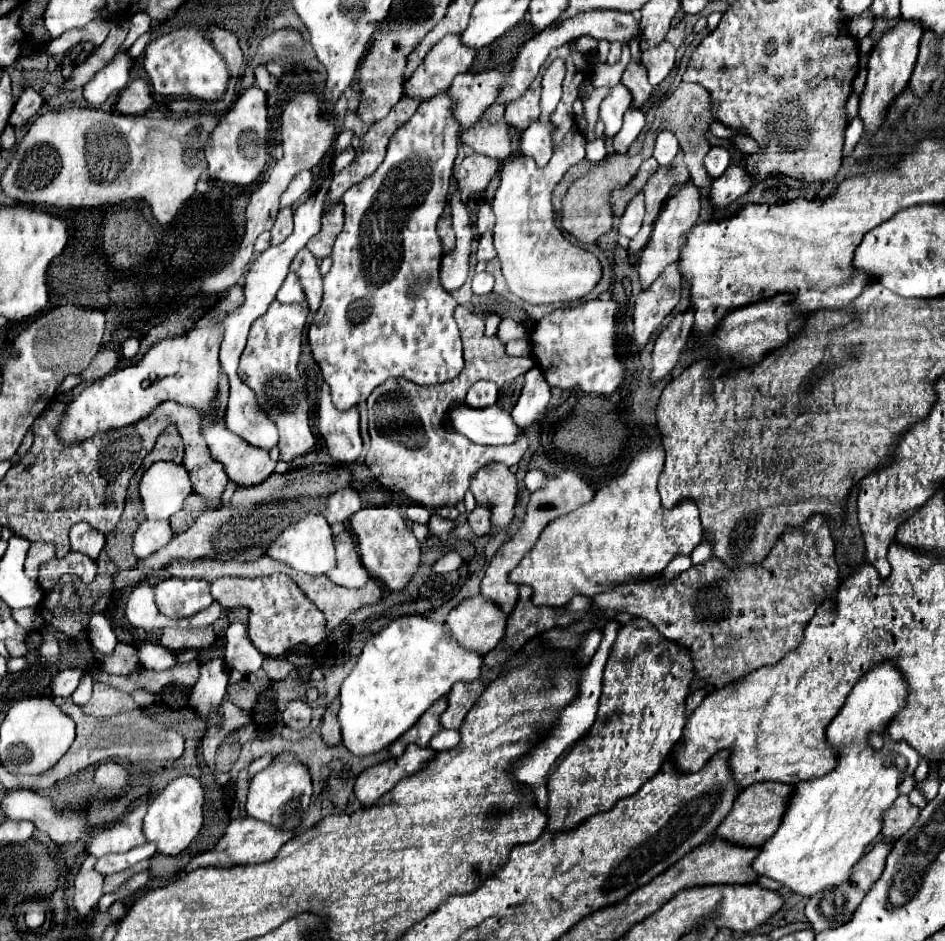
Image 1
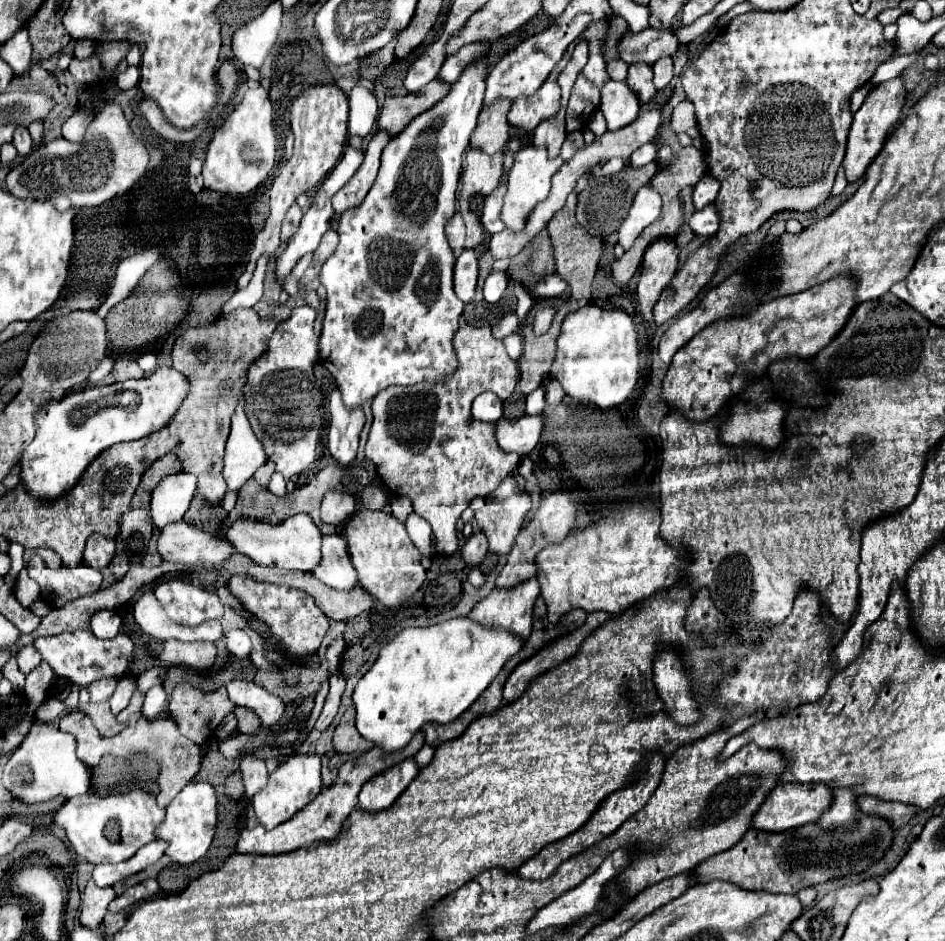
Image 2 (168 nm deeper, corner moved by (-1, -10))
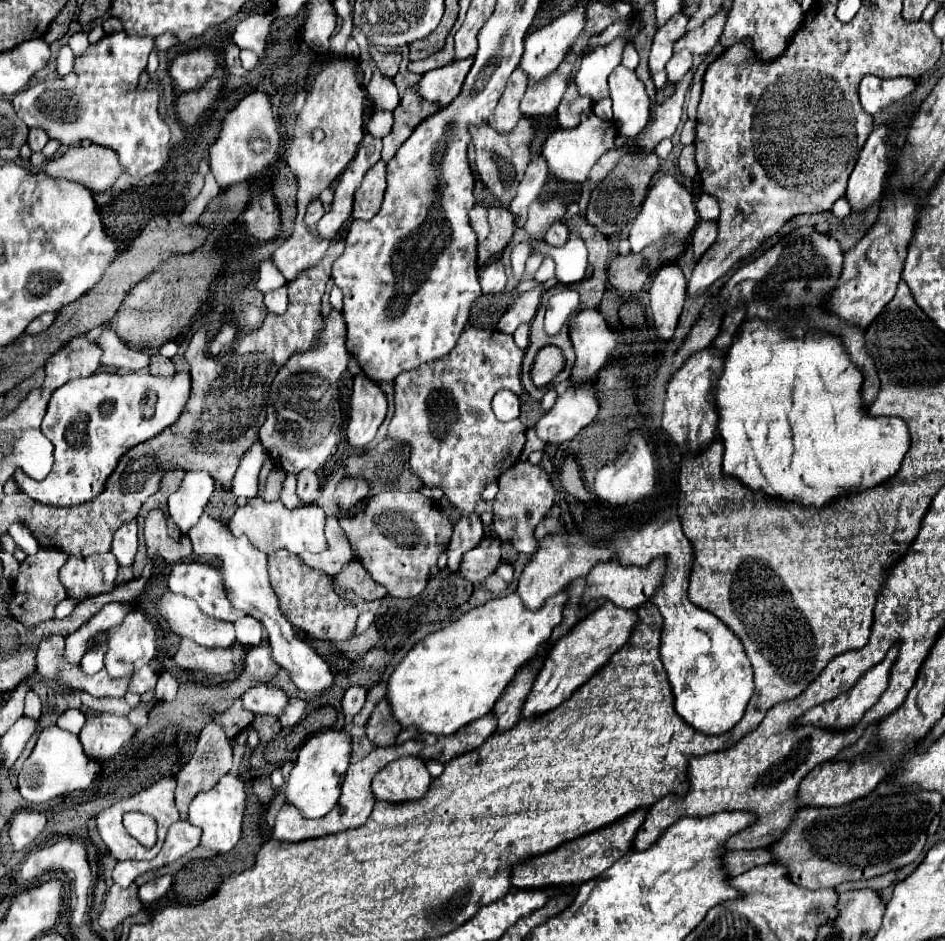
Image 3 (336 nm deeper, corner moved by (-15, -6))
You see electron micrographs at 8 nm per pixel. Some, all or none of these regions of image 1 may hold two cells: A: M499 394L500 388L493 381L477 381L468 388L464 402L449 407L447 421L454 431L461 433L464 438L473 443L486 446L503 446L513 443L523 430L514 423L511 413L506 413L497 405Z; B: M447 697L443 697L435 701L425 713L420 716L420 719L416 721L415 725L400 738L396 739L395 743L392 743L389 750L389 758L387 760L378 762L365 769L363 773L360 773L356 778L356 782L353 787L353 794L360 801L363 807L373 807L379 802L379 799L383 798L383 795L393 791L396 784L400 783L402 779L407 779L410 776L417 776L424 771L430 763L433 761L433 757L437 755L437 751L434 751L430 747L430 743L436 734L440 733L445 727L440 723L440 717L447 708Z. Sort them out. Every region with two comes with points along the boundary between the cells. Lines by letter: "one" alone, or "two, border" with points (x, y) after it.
A: two, border (464, 401), (469, 406), (475, 408), (484, 408), (496, 404)
B: two, border (429, 747), (422, 747), (411, 743), (397, 756), (390, 757)

